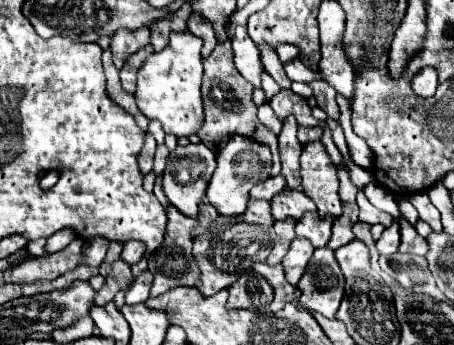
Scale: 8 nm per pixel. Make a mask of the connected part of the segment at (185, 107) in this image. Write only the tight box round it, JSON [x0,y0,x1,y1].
[137,31,205,137]

